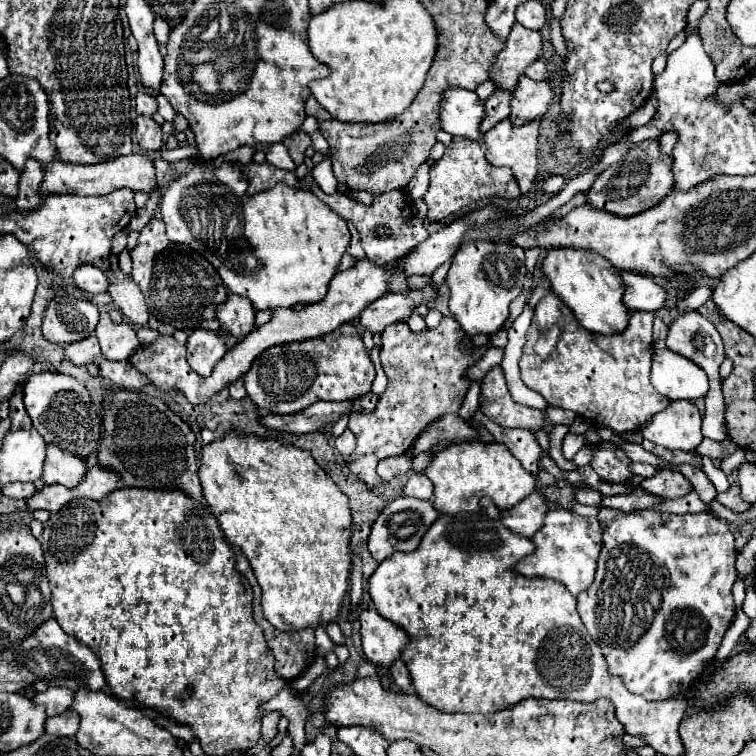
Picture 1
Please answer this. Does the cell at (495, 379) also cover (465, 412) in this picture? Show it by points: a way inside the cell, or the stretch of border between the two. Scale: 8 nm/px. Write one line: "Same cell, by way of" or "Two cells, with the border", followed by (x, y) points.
Two cells, with the border (479, 409), (479, 398), (481, 395), (480, 381)

